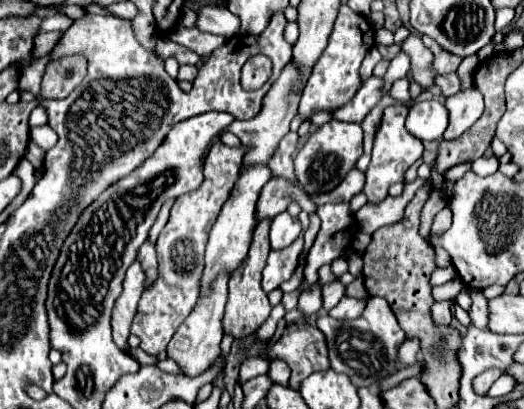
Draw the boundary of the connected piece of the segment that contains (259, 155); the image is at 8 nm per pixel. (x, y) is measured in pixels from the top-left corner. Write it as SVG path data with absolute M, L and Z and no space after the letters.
M287 64L287 66L283 68L279 80L277 80L277 82L271 86L271 90L267 92L265 100L263 100L263 108L261 108L261 112L259 112L255 118L247 120L247 122L233 120L233 122L231 122L231 124L229 124L229 126L227 126L227 128L225 128L225 130L215 137L208 145L205 157L209 153L213 144L227 131L235 134L235 136L241 140L241 144L249 146L247 158L245 158L245 162L243 162L245 166L249 166L249 164L267 164L269 158L271 158L271 154L275 152L279 140L289 132L289 124L291 124L291 120L293 120L293 116L295 116L295 112L297 112L299 100L301 100L301 98L295 98L295 102L287 102L287 86L291 86L291 78L295 78L295 74L291 74L291 64Z

